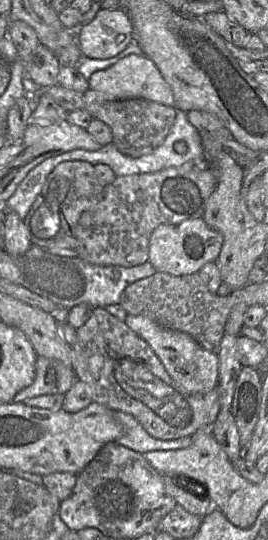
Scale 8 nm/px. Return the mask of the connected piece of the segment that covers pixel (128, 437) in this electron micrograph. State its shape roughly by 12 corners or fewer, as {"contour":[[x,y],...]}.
{"contour":[[115,412],[123,432],[115,442],[142,455],[184,449],[191,437],[154,438],[130,414]]}

